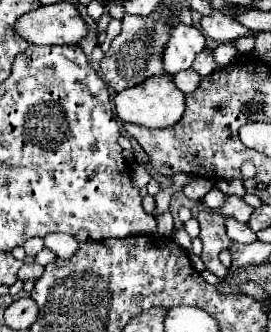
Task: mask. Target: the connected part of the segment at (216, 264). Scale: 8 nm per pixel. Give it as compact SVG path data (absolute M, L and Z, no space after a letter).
M200 211L196 219L200 221L200 239L204 243L200 259L214 275L218 275L222 279L228 275L228 269L220 263L218 255L224 247L234 243L228 239L228 235L224 231L224 215L218 215L216 211Z

